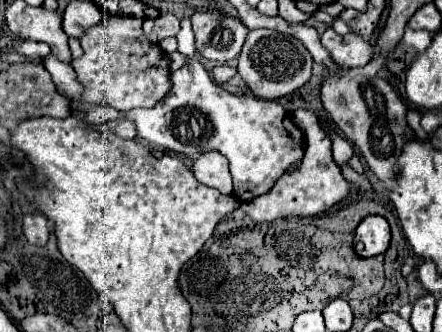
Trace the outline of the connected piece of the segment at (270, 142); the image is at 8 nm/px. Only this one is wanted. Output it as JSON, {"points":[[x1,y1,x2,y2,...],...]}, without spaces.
{"points":[[190,17,180,19,180,31,176,39,176,51,186,57,186,65,172,73,172,89,162,101,158,101,158,105,152,109,132,109,132,113,116,111,109,105,90,105,86,109,74,109,72,115,94,125,114,121,118,117,130,117,136,123,138,137,182,155,218,151,230,161,234,195,238,201,252,201,254,197,268,193,286,173,286,169,302,161,302,129,292,123,292,115,280,103,258,99,254,95,234,95,216,85,204,65,196,59]]}

